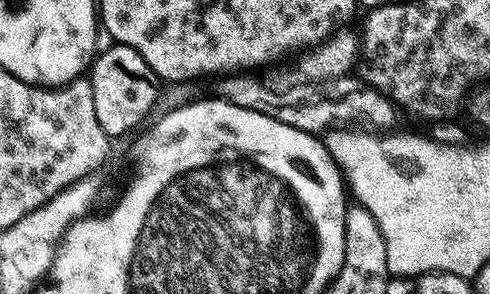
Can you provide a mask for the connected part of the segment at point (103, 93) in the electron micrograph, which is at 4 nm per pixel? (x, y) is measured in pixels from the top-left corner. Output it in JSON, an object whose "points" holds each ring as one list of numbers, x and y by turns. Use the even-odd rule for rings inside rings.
{"points":[[112,43,94,57,89,68,89,79,93,86,93,107,97,110,97,122,101,122,101,130,112,138,131,132,151,111,159,100,161,81,155,72,133,50,124,44]]}

